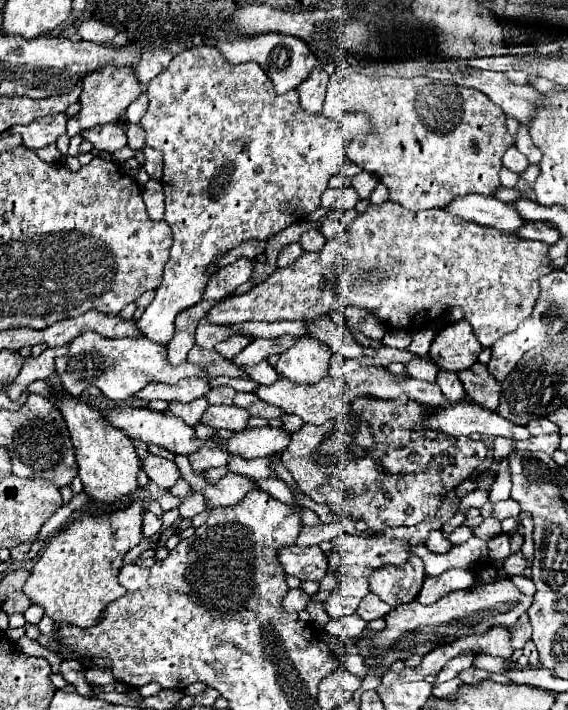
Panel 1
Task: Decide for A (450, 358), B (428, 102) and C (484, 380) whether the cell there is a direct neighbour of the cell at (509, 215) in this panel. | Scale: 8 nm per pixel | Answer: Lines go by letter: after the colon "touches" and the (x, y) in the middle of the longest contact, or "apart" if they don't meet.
A: apart
B: touches (467, 195)
C: apart

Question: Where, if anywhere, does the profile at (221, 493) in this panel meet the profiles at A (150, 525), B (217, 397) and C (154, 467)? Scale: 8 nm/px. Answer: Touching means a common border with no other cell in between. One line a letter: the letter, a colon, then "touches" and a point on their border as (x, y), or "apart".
A: apart
B: apart
C: touches (177, 468)

